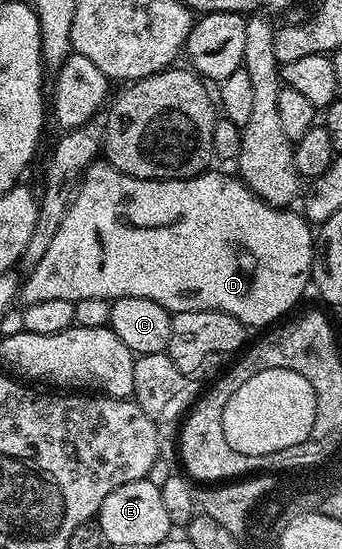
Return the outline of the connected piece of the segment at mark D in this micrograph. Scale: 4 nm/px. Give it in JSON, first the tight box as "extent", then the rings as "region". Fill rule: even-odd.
{"extent":[20,163,316,325],"region":[[[95,163],[82,174],[81,182],[70,202],[68,211],[48,246],[44,251],[44,259],[29,270],[30,273],[20,285],[20,297],[26,305],[44,303],[44,299],[68,299],[69,301],[110,301],[116,297],[139,297],[152,299],[152,303],[160,303],[160,307],[170,310],[171,314],[184,311],[220,311],[235,317],[241,325],[275,324],[277,317],[285,318],[290,308],[306,293],[306,285],[311,284],[314,271],[314,251],[316,248],[316,233],[311,222],[307,221],[301,212],[293,213],[290,207],[267,205],[261,197],[246,186],[237,176],[225,177],[222,173],[207,171],[198,177],[189,177],[187,181],[145,181],[132,175],[114,169],[109,163]]]}

